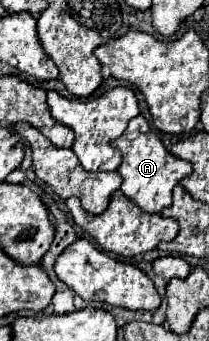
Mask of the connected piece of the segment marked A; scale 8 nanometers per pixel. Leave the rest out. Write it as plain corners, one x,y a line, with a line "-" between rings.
142,115
130,120
126,131
113,141
113,145
122,151
122,165
118,173
122,175
122,193
134,201
138,207
142,207
148,213
160,213
164,207
170,207
172,203
172,189
180,183
180,179
188,177
192,173
192,165
184,159
172,157
168,149
162,145
160,137
149,127

